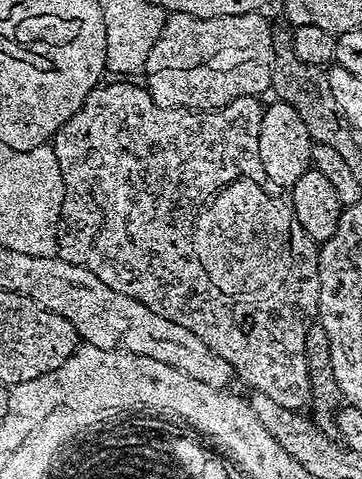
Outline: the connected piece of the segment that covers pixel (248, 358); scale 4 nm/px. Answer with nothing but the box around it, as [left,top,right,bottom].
[55,79,319,410]

